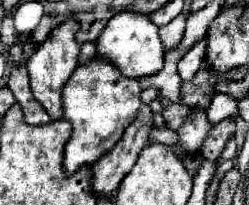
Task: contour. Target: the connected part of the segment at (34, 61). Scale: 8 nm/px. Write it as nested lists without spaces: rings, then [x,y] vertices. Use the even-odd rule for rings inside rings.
[[[66,18],[60,26],[56,26],[48,40],[42,42],[42,46],[36,48],[36,52],[28,60],[28,76],[30,76],[30,88],[36,100],[46,108],[46,112],[52,116],[52,120],[62,118],[62,88],[72,76],[72,72],[78,66],[78,54],[80,54],[80,44],[74,40],[74,34],[78,32],[78,22],[74,18]]]

